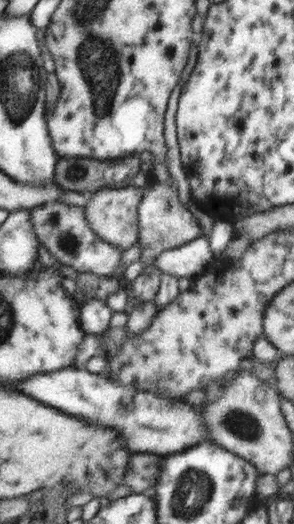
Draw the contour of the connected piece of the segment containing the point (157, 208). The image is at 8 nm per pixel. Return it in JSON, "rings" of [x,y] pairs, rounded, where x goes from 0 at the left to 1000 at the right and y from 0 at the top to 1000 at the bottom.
{"rings":[[[531,345],[490,357],[486,378],[466,391],[473,445],[463,466],[476,468],[469,496],[493,510],[520,510],[527,492],[551,479],[633,466],[690,450],[687,435],[653,408],[609,385],[602,361],[588,351]]]}

